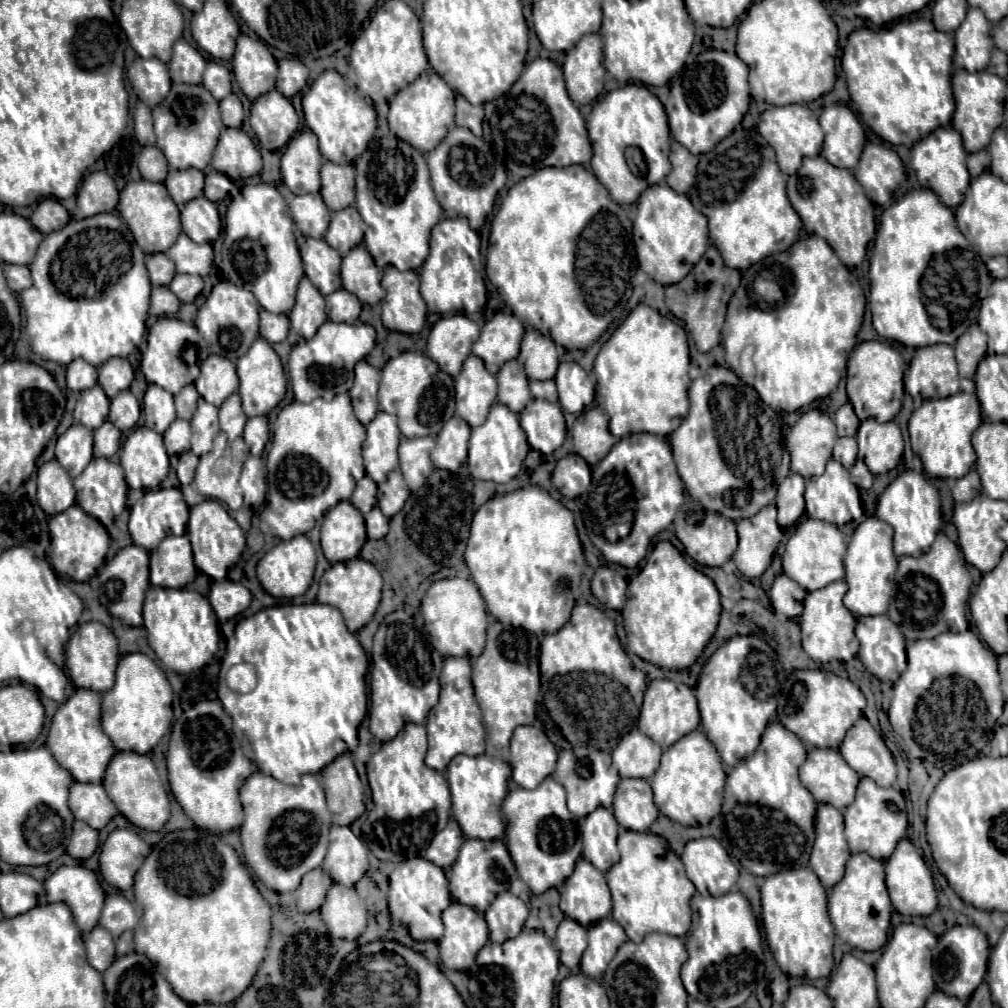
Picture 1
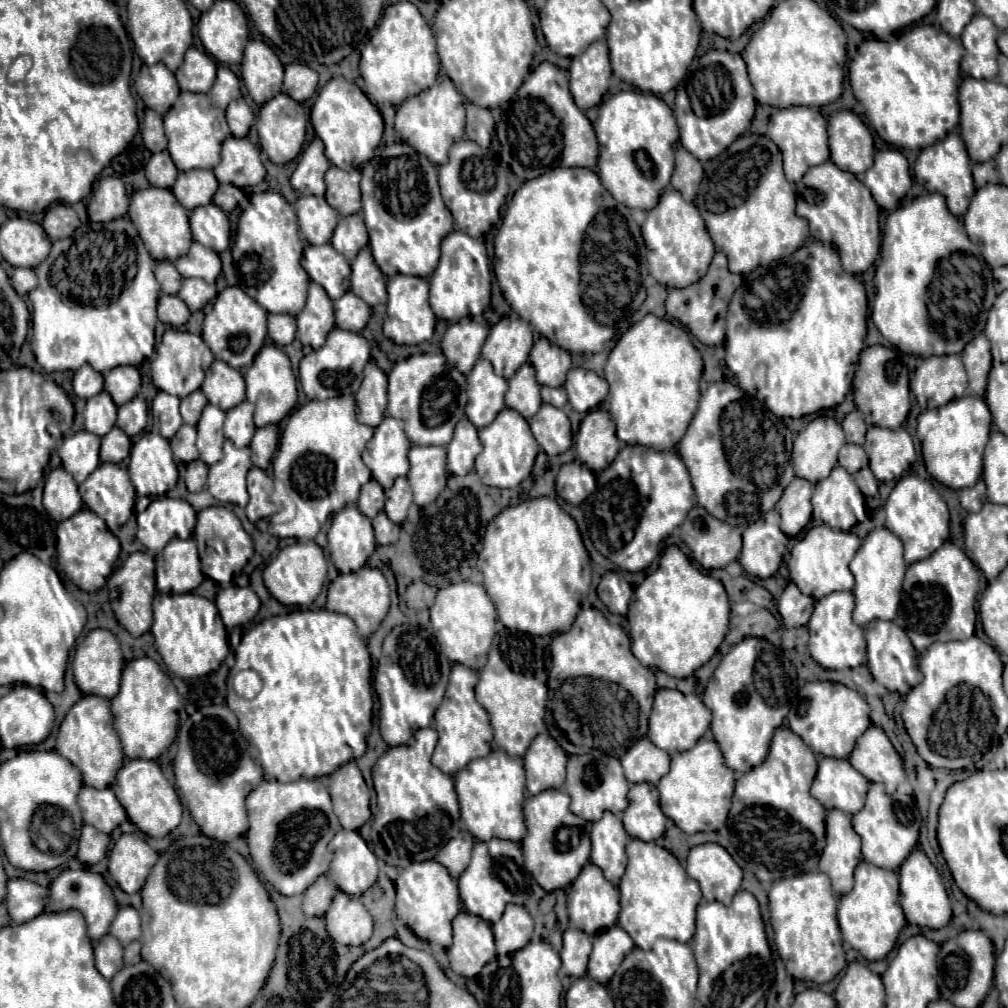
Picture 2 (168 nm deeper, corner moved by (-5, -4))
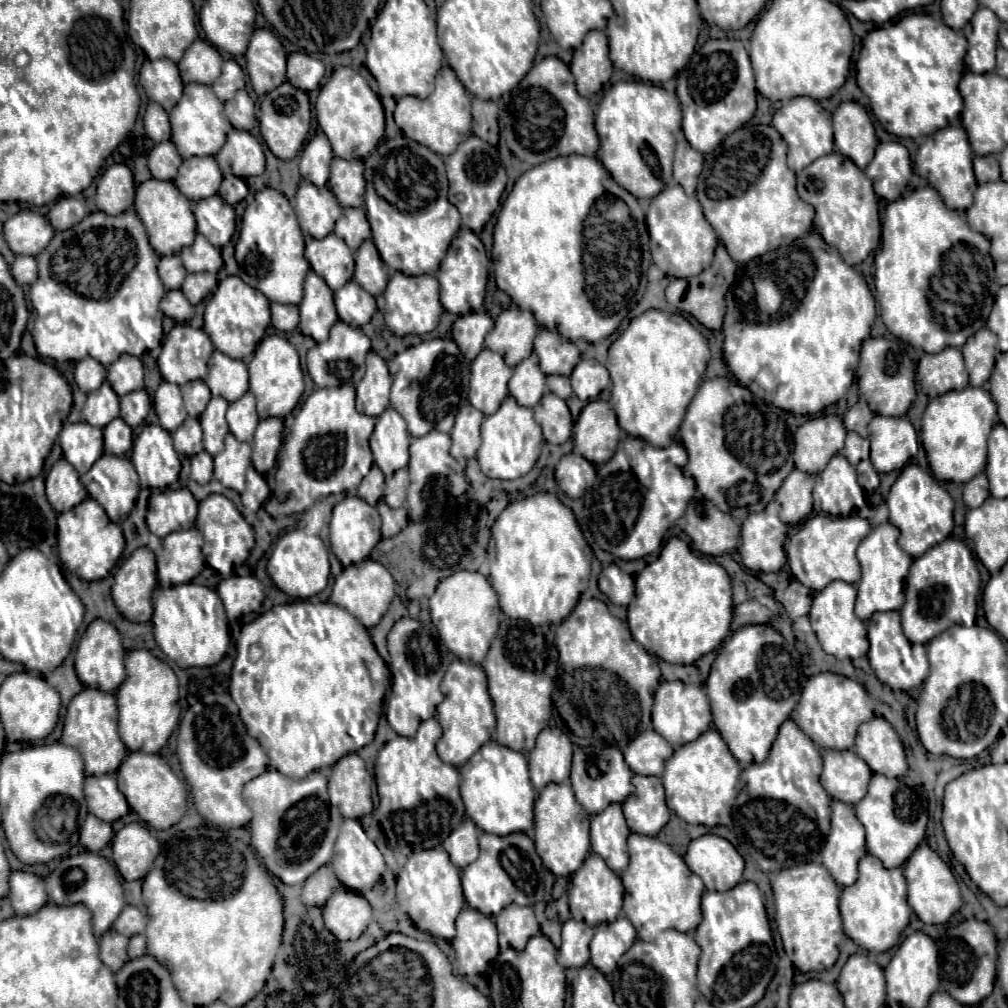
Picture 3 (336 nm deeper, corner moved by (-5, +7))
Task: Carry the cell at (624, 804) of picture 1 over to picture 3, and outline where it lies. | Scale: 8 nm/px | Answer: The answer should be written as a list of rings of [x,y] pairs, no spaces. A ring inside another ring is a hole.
[[[633,777],[635,793],[623,803],[627,825],[633,833],[655,837],[671,817],[665,803],[661,777]]]

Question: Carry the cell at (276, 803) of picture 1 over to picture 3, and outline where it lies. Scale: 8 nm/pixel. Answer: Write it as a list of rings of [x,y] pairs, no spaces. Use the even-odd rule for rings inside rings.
[[[267,769],[243,787],[243,797],[253,811],[249,823],[251,845],[263,859],[265,867],[285,885],[303,883],[315,869],[331,861],[343,817],[335,811],[331,813],[327,775],[323,771],[313,771],[303,781],[295,781],[275,769]]]

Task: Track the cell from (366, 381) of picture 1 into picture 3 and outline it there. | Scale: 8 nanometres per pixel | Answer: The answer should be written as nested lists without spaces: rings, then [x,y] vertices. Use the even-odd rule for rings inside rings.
[[[367,355],[367,373],[357,385],[357,409],[363,415],[379,417],[383,409],[389,405],[389,389],[391,389],[391,375],[387,371],[387,363],[377,355]]]

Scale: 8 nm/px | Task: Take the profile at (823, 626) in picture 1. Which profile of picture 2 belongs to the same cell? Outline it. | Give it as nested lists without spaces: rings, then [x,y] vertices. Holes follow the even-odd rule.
[[[833,592],[821,600],[815,602],[813,616],[807,624],[809,628],[809,652],[817,664],[829,670],[843,670],[843,668],[855,668],[865,664],[867,650],[865,650],[865,638],[863,628],[857,626],[851,618],[853,612],[853,592]]]

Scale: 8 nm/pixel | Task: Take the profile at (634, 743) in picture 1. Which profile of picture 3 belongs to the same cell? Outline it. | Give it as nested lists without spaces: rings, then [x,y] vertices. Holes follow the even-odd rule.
[[[653,729],[641,733],[627,745],[625,761],[637,775],[661,775],[665,771],[665,761],[671,757],[673,747],[659,737]]]

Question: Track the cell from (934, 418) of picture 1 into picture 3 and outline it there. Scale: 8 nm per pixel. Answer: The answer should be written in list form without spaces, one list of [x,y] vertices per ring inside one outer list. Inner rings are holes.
[[[967,387],[935,397],[921,419],[921,443],[925,447],[933,475],[939,481],[967,483],[987,465],[987,437],[997,421],[997,405],[989,391]]]

